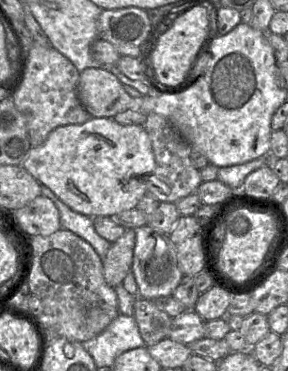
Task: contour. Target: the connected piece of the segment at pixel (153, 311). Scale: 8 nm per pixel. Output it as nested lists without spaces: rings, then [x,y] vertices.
[[[136,298],[133,317],[146,346],[168,337],[172,317],[159,309],[152,300]]]

